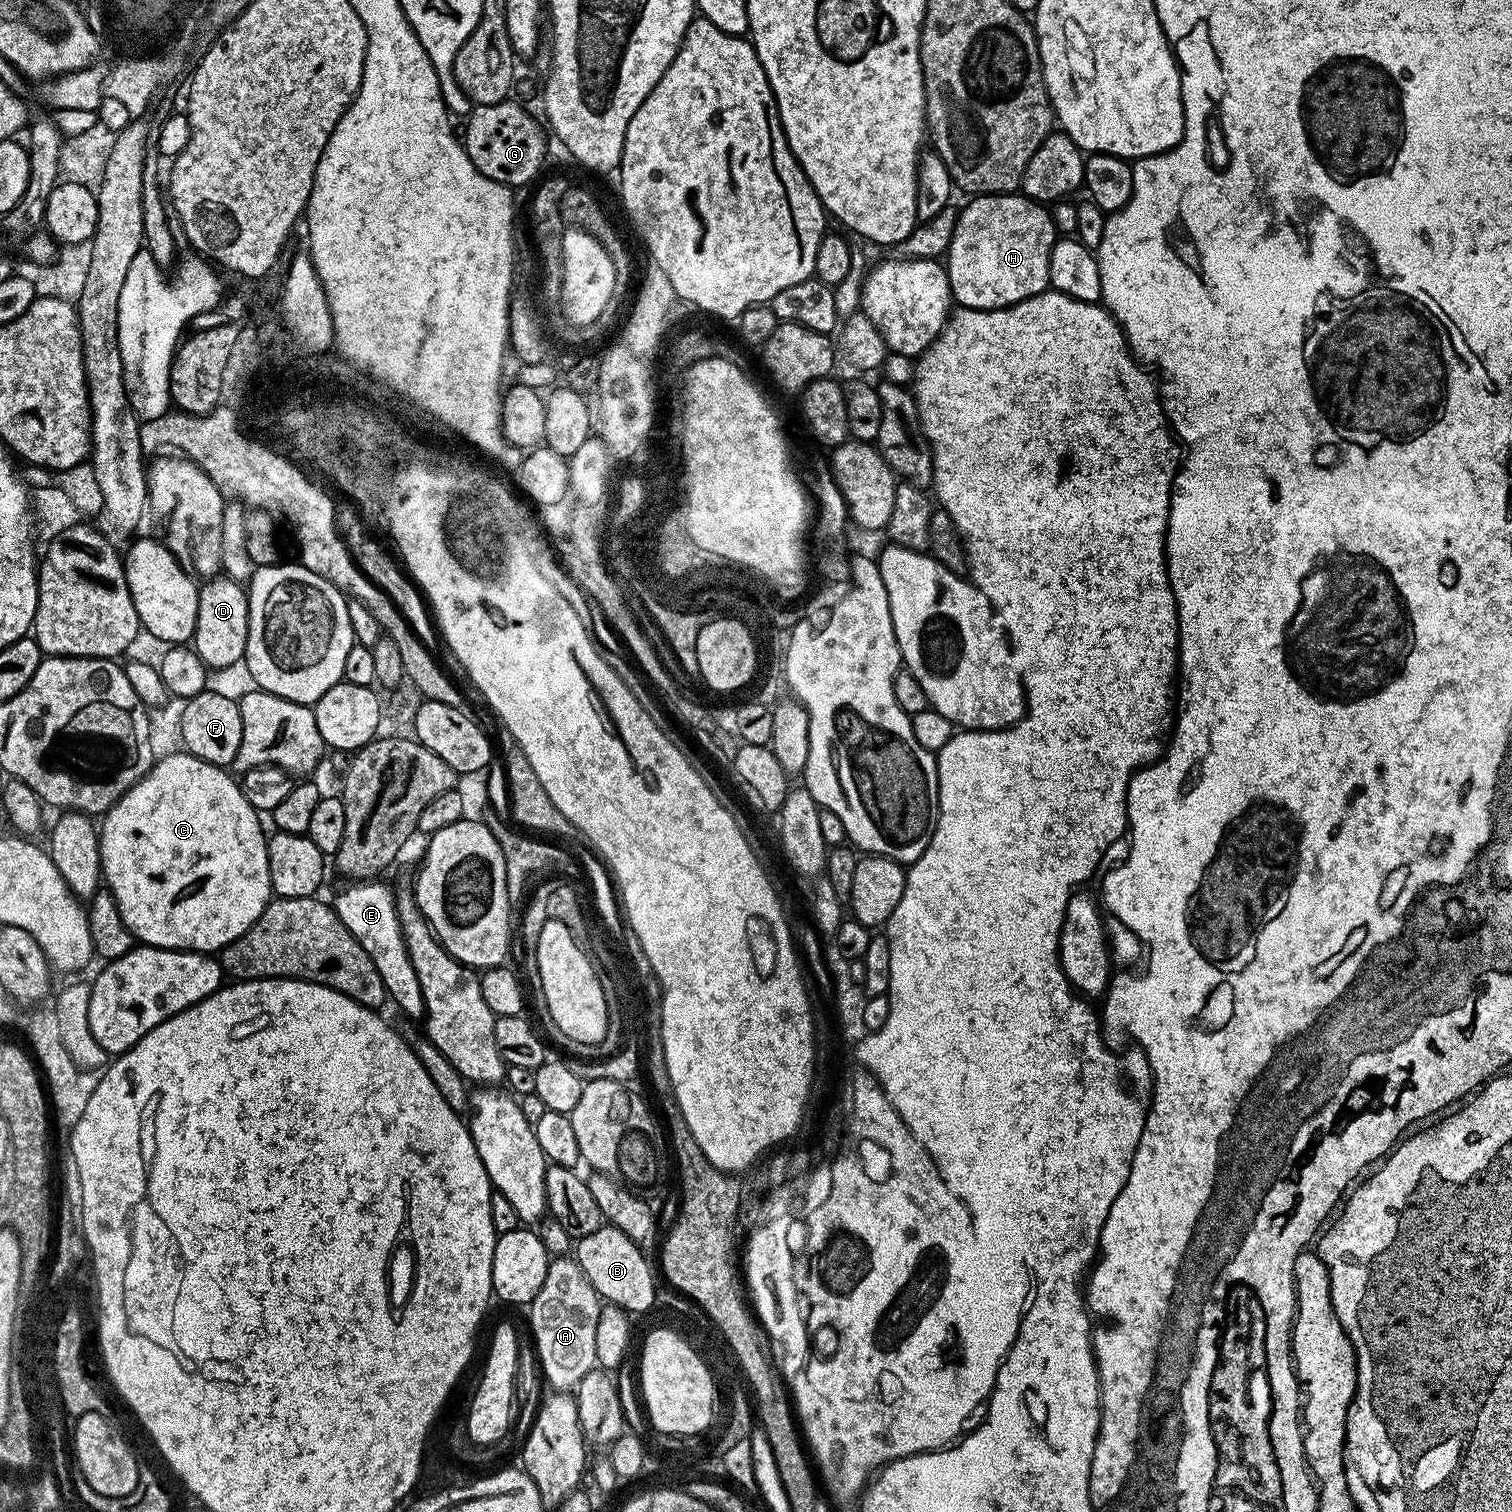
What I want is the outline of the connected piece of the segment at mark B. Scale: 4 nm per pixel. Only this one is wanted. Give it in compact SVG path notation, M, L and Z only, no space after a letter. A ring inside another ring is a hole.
M602 1226L594 1234L579 1237L574 1244L574 1259L600 1295L601 1301L617 1304L629 1314L648 1312L656 1304L657 1281L652 1281L652 1268L644 1257L645 1249L635 1244L622 1230Z

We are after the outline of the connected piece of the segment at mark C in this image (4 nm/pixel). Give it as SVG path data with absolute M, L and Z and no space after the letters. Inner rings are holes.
M186 750L159 757L140 781L126 794L122 794L122 798L118 798L116 805L104 813L99 821L100 870L103 883L114 894L114 902L118 902L122 922L126 922L126 926L141 945L149 948L174 948L182 952L219 953L221 948L225 948L230 942L234 942L234 938L243 934L260 917L268 901L273 899L268 865L268 842L266 832L260 829L261 813L252 808L250 802L246 802L239 783L234 776L232 780L231 775L233 776L233 773L221 765L191 756Z

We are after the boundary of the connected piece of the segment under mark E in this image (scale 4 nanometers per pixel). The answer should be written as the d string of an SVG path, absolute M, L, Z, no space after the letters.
M373 878L367 882L352 882L337 894L334 907L338 918L358 938L362 950L370 954L374 966L378 966L378 974L382 974L382 982L388 991L388 1000L396 1003L410 1019L423 1021L424 999L422 986L418 982L418 974L414 974L414 966L410 962L410 954L404 945L404 935L396 917L396 897L393 889L379 884L379 879Z

